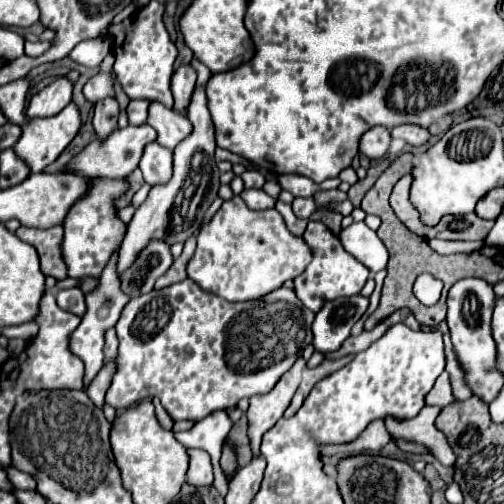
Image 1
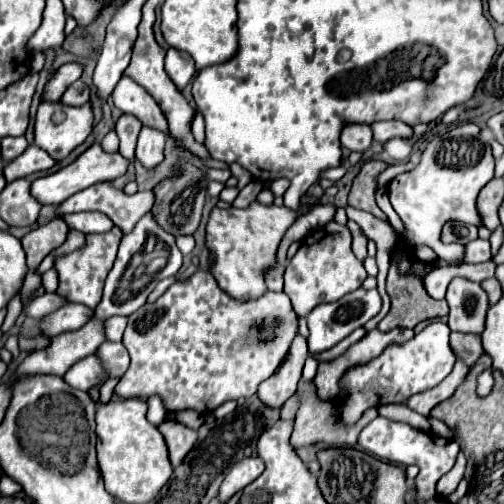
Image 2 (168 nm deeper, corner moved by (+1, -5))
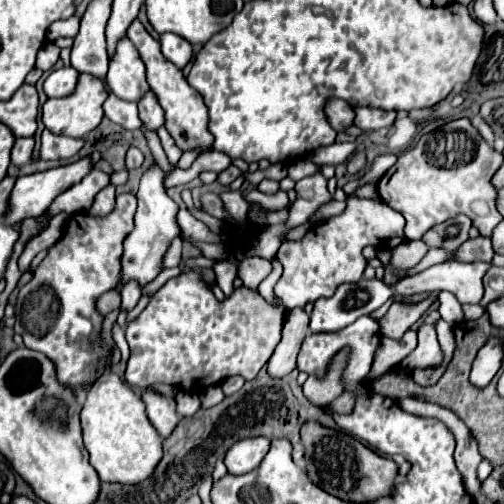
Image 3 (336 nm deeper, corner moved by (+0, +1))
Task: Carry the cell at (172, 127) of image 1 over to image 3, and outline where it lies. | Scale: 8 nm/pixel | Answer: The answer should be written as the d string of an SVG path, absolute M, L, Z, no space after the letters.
M128 38L118 44L116 56L110 60L106 82L112 94L128 102L140 102L142 96L148 92L144 64Z

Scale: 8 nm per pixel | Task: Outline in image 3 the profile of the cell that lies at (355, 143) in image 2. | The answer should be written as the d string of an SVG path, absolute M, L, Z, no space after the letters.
M330 100L326 104L326 116L328 116L328 122L330 126L336 130L336 132L344 132L346 128L354 126L354 108L348 104L348 102L342 102L342 100Z

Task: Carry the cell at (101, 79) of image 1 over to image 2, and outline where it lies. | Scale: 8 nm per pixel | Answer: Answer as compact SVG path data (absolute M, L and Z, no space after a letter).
M77 80L77 82L73 82L73 84L65 90L65 94L61 96L59 102L61 102L61 104L67 104L67 106L81 106L81 104L85 104L89 98L91 98L89 86L83 84L81 80Z

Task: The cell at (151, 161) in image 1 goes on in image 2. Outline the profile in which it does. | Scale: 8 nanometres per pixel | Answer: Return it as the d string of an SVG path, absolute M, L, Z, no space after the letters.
M141 128L139 142L135 156L145 168L155 168L159 162L163 162L163 146L167 136L163 132L157 132L155 128Z

